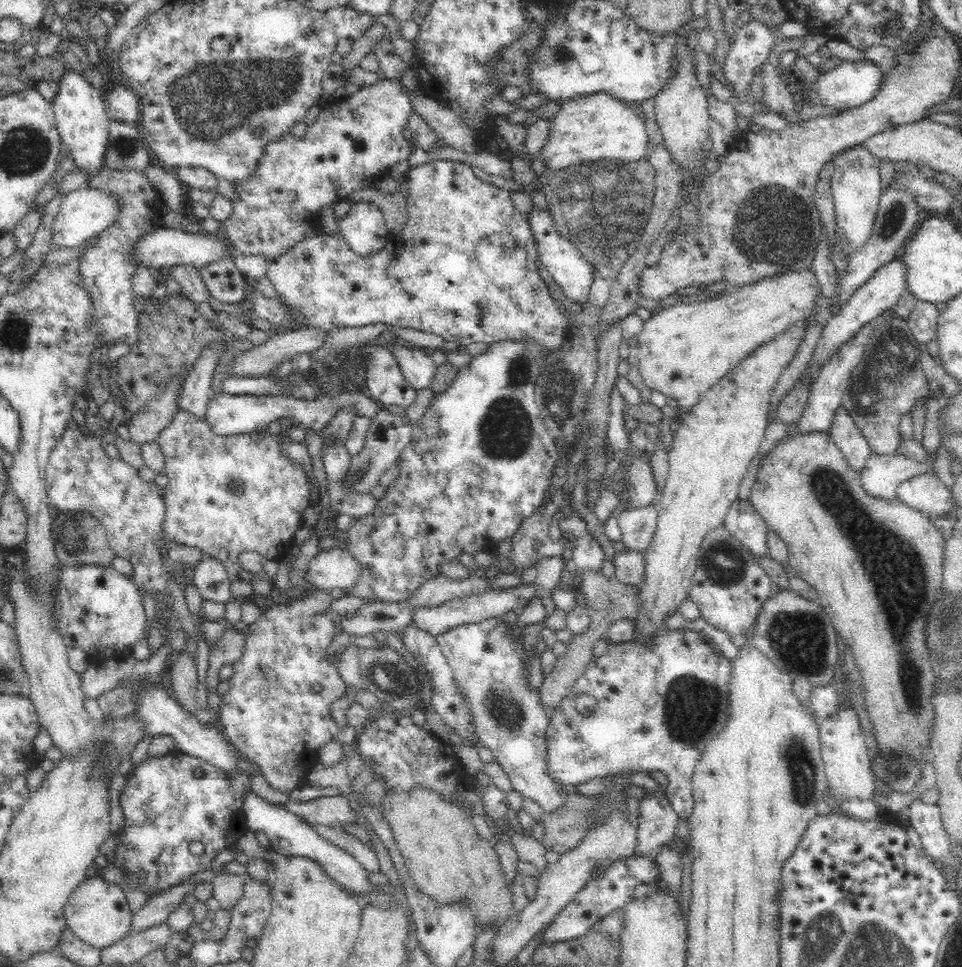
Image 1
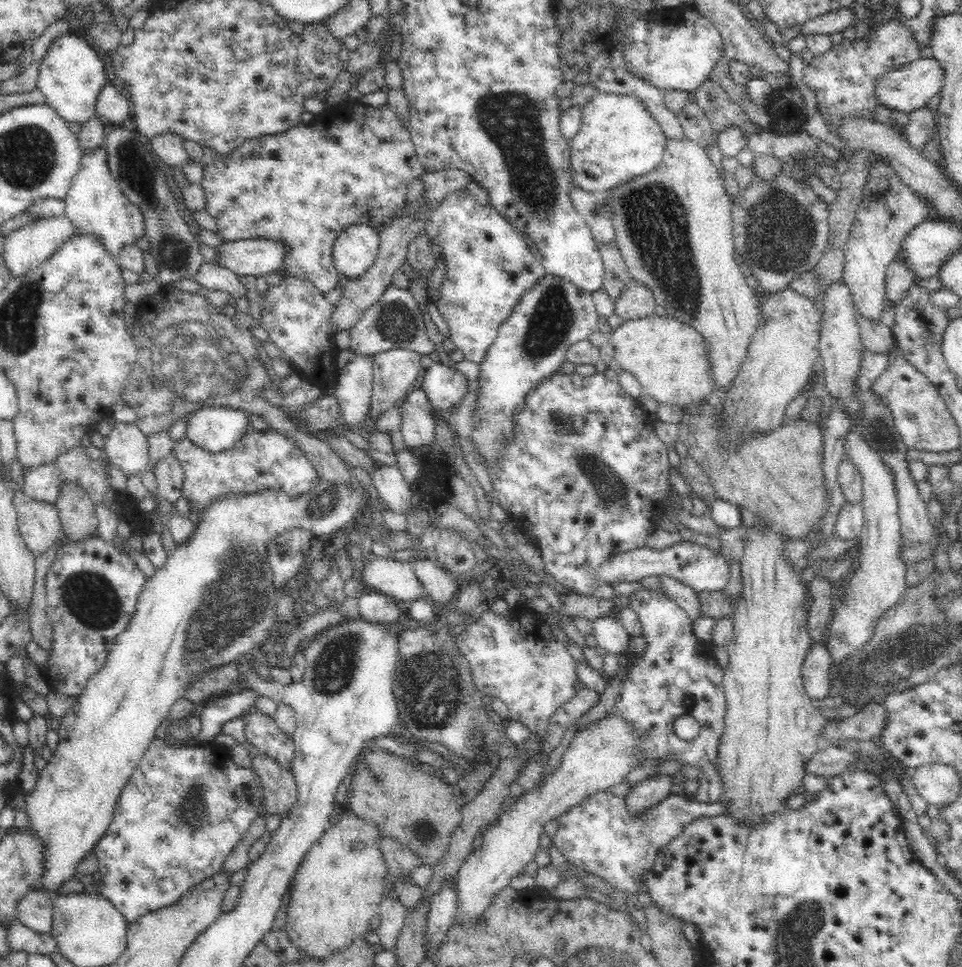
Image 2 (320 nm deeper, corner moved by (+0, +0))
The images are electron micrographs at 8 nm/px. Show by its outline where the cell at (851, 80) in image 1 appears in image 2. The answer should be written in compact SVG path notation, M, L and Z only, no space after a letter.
M919 56L917 59L901 64L894 70L884 71L873 82L873 95L877 104L892 111L910 112L925 107L928 101L938 94L941 85L942 69L932 58Z

